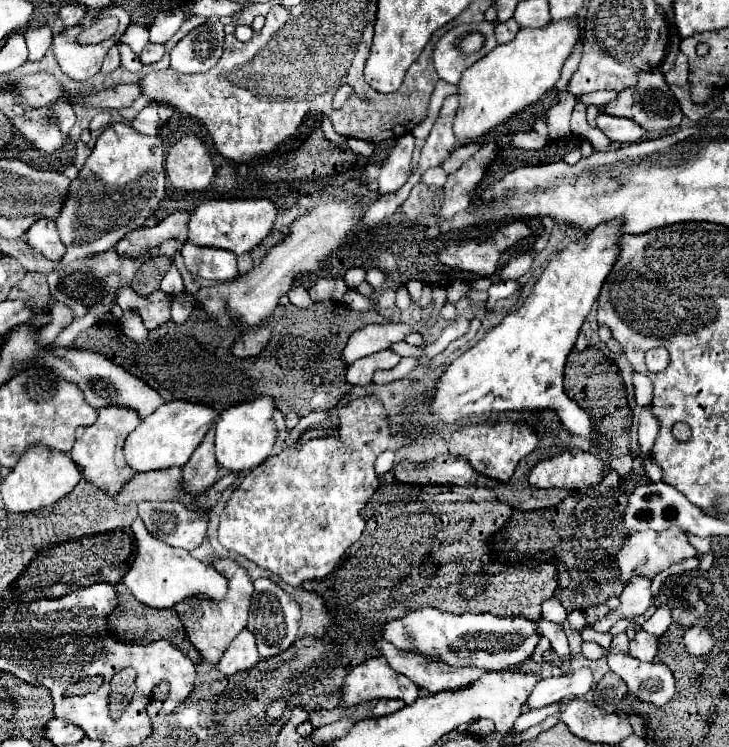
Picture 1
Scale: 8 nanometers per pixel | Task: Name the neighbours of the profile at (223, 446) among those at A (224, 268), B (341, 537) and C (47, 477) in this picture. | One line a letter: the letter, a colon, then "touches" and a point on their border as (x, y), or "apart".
A: apart
B: touches (257, 465)
C: apart

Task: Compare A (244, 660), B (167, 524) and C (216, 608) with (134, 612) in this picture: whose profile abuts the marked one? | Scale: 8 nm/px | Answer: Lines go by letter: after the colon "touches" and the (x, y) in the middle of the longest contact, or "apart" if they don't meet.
A: apart
B: apart
C: touches (188, 638)

